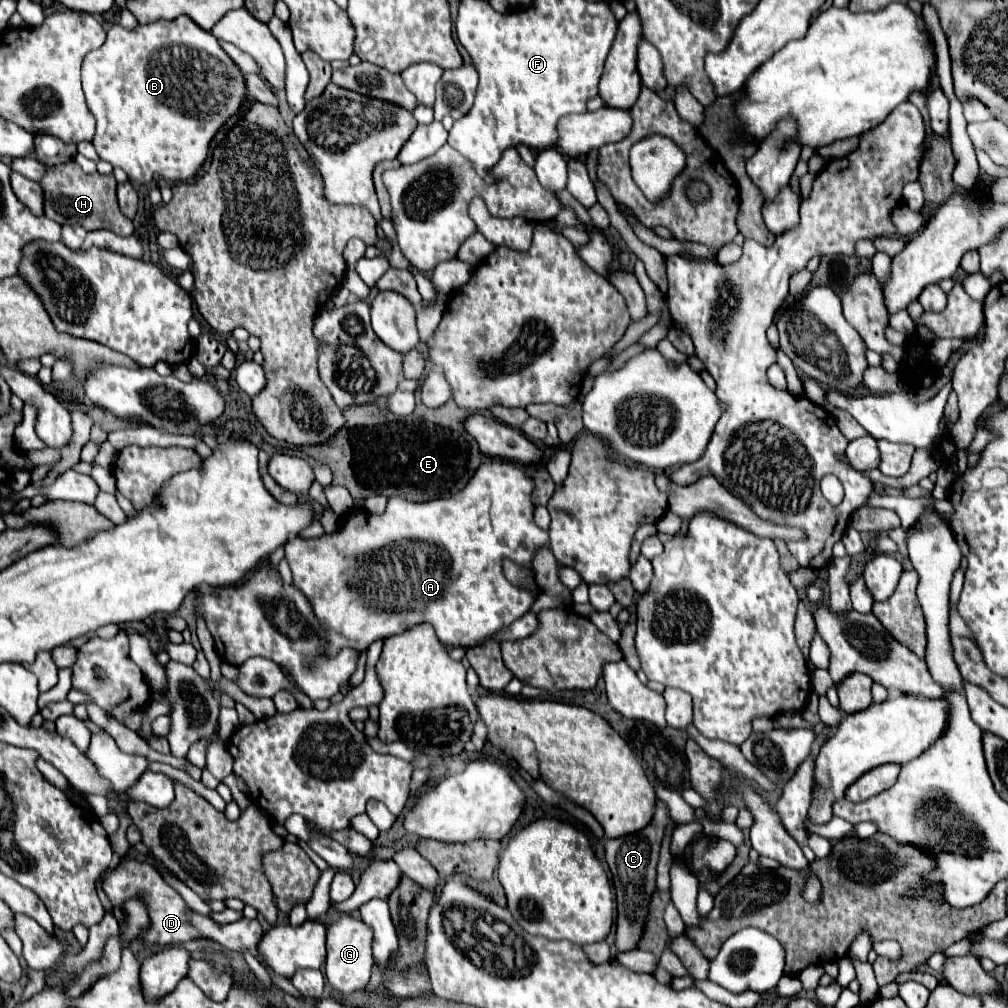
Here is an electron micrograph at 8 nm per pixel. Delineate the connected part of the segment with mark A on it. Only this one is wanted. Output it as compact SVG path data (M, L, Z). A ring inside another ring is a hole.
M488 461L478 467L470 483L458 495L412 503L390 497L384 515L370 515L364 509L352 511L342 519L344 525L318 539L294 537L284 545L286 561L294 575L294 585L310 599L316 617L328 631L328 651L354 647L368 649L376 639L404 633L418 623L430 623L440 641L448 645L476 645L498 629L528 613L534 597L514 587L502 573L502 557L532 565L534 551L548 543L548 533L534 521L530 493L534 481L520 465L510 461Z

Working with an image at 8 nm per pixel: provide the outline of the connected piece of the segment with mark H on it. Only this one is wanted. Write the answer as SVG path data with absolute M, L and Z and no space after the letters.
M76 161L48 167L48 173L40 181L44 189L44 215L60 225L80 225L86 231L108 229L120 237L130 237L134 233L134 223L122 215L116 203L116 179L114 175L84 173Z

